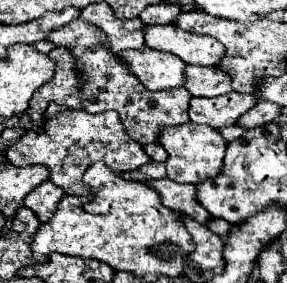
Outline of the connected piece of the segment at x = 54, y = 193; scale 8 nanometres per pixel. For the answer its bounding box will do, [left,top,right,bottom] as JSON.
[24,182,64,222]

